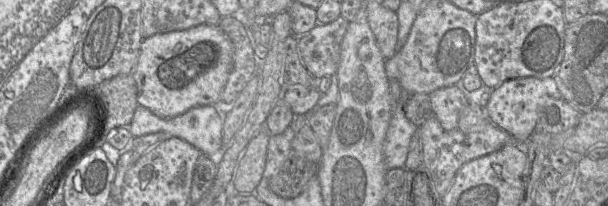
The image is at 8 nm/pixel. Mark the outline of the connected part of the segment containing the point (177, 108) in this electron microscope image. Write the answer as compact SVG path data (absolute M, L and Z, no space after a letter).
M201 24L187 30L155 34L143 38L138 62L132 75L137 84L138 104L162 118L171 118L189 109L214 105L222 100L222 92L233 65L233 45L218 25Z

